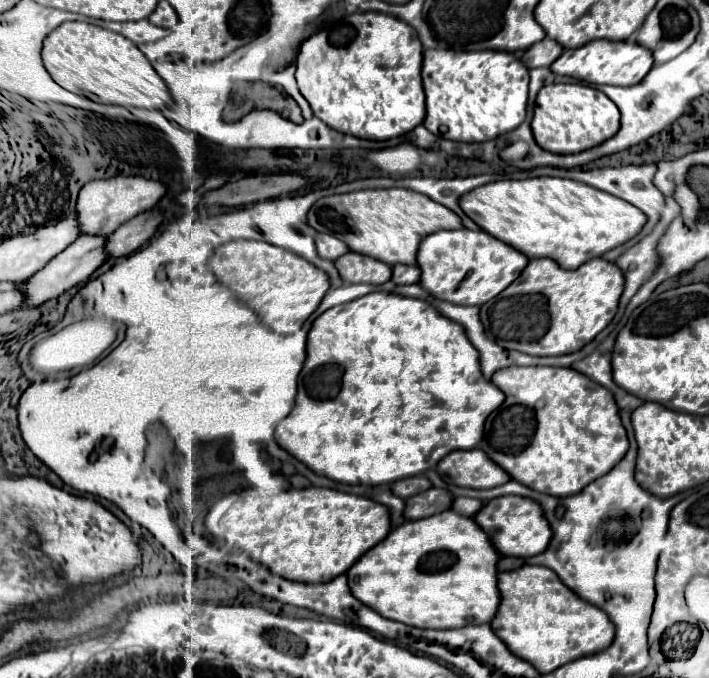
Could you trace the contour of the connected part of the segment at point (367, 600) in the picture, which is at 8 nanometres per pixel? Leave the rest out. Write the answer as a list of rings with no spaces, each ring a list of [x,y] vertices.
[[[449,509],[419,521],[405,521],[395,527],[347,571],[347,579],[353,597],[387,619],[419,629],[451,629],[489,623],[495,617],[499,607],[497,561],[499,555],[491,549],[489,537],[473,523],[473,519]]]

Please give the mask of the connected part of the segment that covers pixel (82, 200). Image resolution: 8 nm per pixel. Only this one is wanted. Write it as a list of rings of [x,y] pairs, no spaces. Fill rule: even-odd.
[[[117,175],[111,179],[97,179],[83,185],[77,195],[77,223],[79,235],[109,235],[125,221],[133,219],[139,213],[145,213],[157,205],[157,201],[165,195],[165,185],[159,181],[151,181],[145,177],[125,177]]]

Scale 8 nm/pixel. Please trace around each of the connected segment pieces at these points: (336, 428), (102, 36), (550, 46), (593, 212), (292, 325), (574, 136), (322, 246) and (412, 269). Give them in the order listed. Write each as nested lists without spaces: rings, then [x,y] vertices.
[[[367,293],[355,301],[337,305],[327,309],[323,315],[319,315],[311,331],[307,335],[307,351],[305,351],[305,363],[299,375],[297,385],[297,397],[293,411],[275,427],[275,441],[283,445],[287,453],[291,453],[295,459],[299,459],[303,465],[307,465],[313,473],[325,475],[333,481],[349,483],[349,485],[381,485],[397,481],[399,477],[413,477],[419,473],[425,473],[433,469],[447,453],[455,449],[473,449],[483,439],[483,423],[499,405],[503,403],[503,393],[489,381],[483,379],[479,373],[479,355],[475,353],[475,347],[471,341],[467,341],[467,335],[463,333],[461,325],[455,325],[455,321],[443,317],[437,313],[433,305],[427,305],[427,301],[391,295],[391,293]]]
[[[67,21],[51,31],[43,43],[43,65],[63,89],[83,95],[95,103],[121,107],[163,109],[171,103],[171,93],[147,57],[123,35],[89,23]]]
[[[545,37],[543,41],[531,45],[531,47],[523,53],[521,61],[523,61],[523,65],[527,65],[529,69],[549,67],[549,65],[559,57],[559,53],[561,53],[561,45],[557,45],[557,43],[551,41],[549,37]]]
[[[533,177],[521,181],[487,183],[463,195],[459,199],[459,205],[467,213],[467,217],[473,219],[485,233],[515,247],[529,259],[547,257],[559,263],[563,269],[577,269],[585,261],[601,257],[605,251],[635,237],[645,225],[643,213],[639,213],[639,209],[635,209],[633,205],[627,205],[623,199],[611,197],[609,193],[603,193],[585,183],[577,183],[571,179],[557,179],[557,177]]]
[[[241,239],[219,245],[211,255],[209,269],[225,287],[233,289],[239,299],[245,299],[245,305],[251,307],[269,329],[283,335],[299,331],[329,289],[329,277],[319,267],[291,251],[263,241]]]
[[[545,85],[537,95],[531,131],[537,145],[551,153],[579,153],[607,141],[619,131],[619,109],[605,93],[587,85]]]
[[[317,233],[315,243],[317,243],[319,255],[321,255],[323,259],[329,259],[329,261],[335,261],[337,257],[341,257],[341,255],[345,255],[345,253],[349,251],[347,245],[343,245],[343,241],[335,239],[335,237],[329,235],[329,233]]]
[[[393,265],[391,281],[397,285],[411,285],[419,283],[419,269],[415,265]]]

